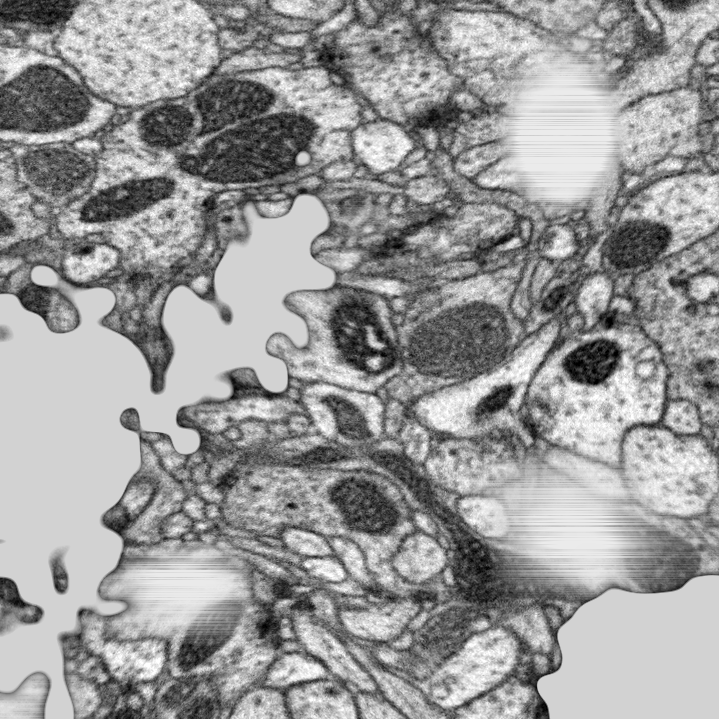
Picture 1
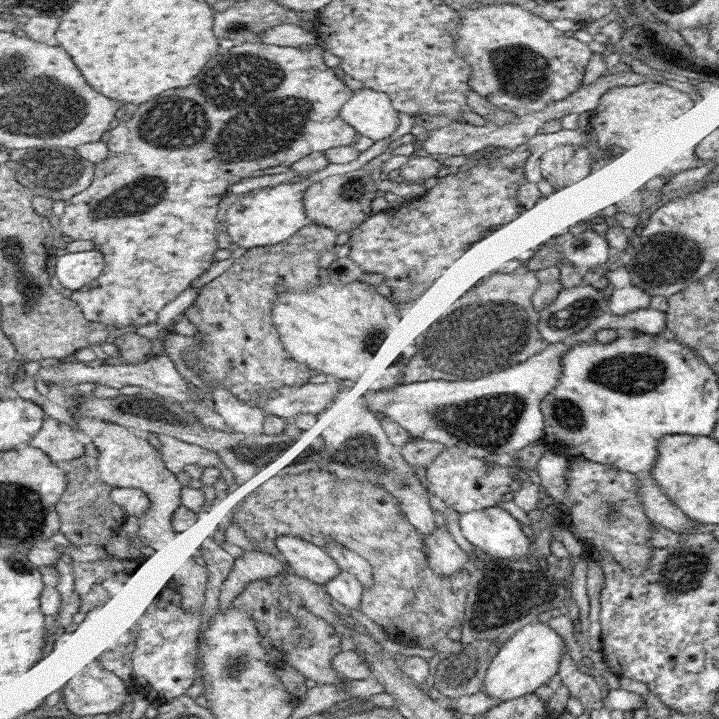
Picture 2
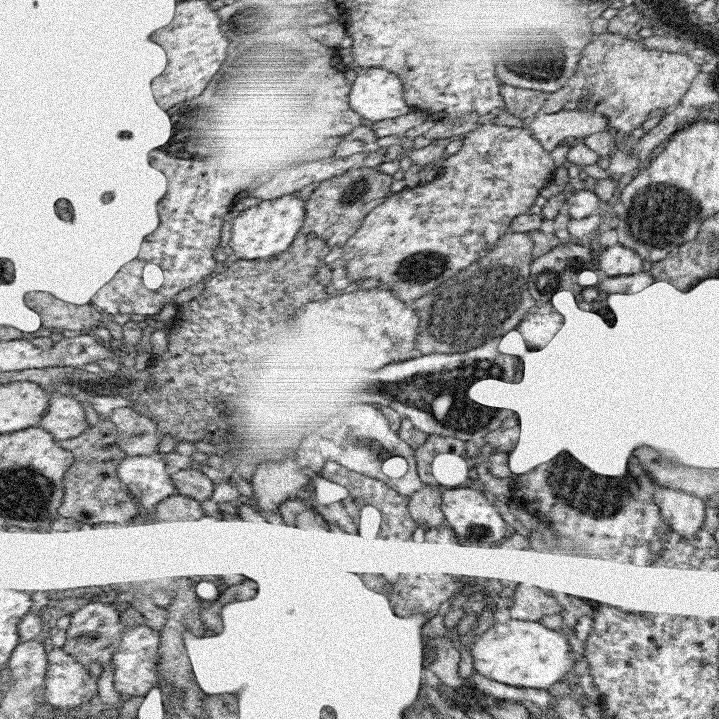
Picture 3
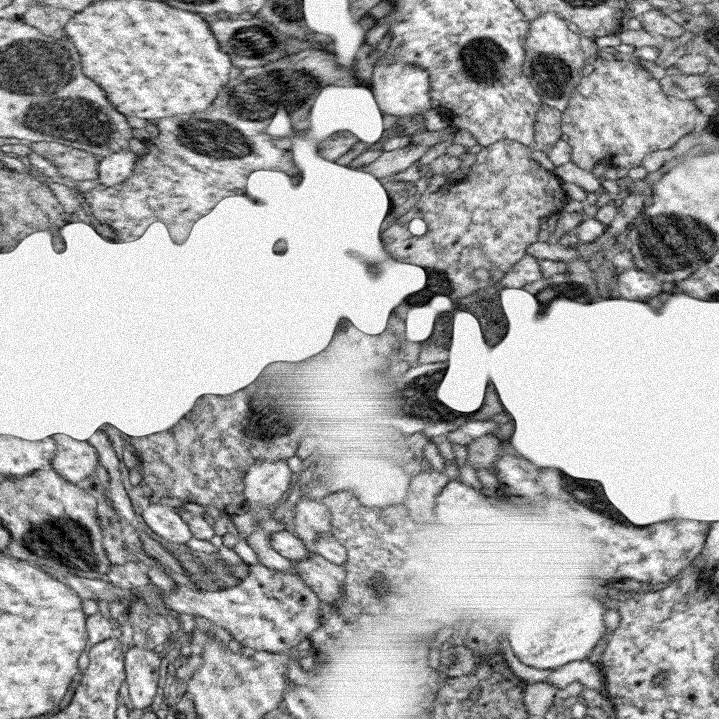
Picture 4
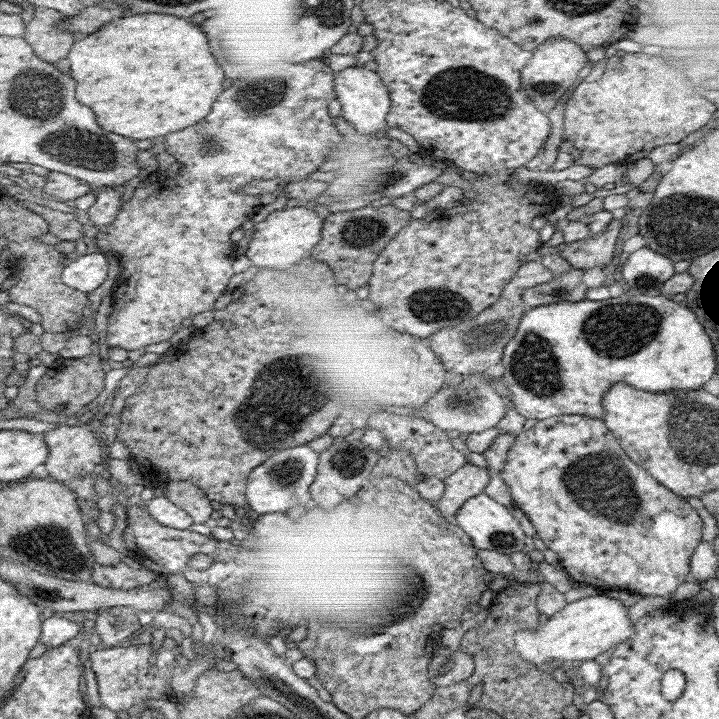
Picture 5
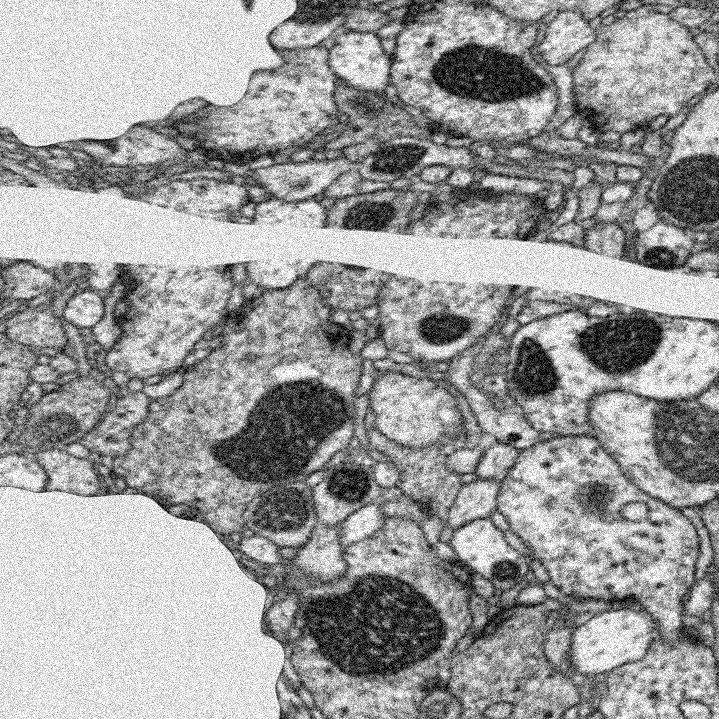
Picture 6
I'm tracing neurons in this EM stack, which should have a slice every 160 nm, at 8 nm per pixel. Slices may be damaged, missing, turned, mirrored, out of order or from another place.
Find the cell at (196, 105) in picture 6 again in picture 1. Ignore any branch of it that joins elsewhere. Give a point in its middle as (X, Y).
(150, 43)

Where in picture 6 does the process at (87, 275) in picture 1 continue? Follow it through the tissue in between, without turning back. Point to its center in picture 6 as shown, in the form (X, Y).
(85, 311)

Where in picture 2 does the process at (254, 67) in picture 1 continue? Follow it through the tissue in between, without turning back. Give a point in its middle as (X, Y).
(287, 35)

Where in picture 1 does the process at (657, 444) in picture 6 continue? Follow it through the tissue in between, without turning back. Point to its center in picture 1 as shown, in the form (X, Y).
(671, 476)

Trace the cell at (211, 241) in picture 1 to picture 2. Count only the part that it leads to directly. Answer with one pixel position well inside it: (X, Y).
(244, 419)

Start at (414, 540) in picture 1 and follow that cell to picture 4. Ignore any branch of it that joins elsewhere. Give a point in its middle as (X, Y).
(423, 488)

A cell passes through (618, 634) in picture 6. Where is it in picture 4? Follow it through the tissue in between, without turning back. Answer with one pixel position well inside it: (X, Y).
(551, 634)

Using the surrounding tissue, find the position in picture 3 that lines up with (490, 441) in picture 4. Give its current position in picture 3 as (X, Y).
(498, 444)

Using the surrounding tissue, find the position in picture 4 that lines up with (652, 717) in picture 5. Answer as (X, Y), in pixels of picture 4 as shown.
(647, 708)

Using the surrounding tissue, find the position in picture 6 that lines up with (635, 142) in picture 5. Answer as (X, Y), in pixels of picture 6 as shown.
(640, 110)

